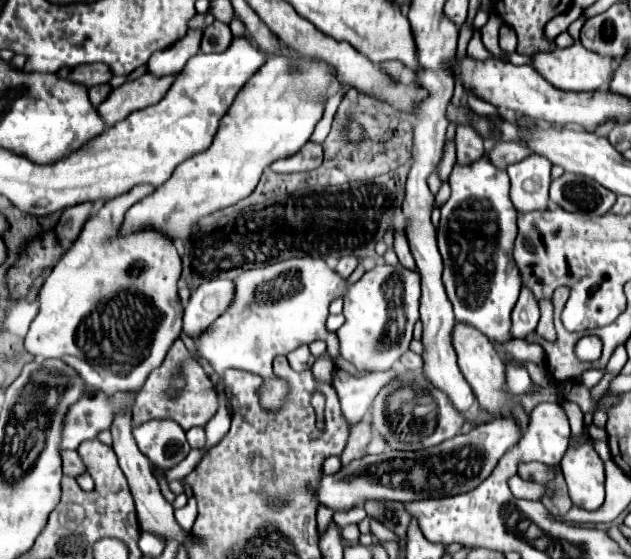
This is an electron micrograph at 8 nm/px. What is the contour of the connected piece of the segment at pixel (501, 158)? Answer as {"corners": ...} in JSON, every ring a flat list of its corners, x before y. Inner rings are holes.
{"corners":[[500,142,500,144,492,144,488,150,488,160,498,168,498,170,506,170,506,166,524,160,526,156,530,156,532,152,526,146,518,146,512,142]]}

